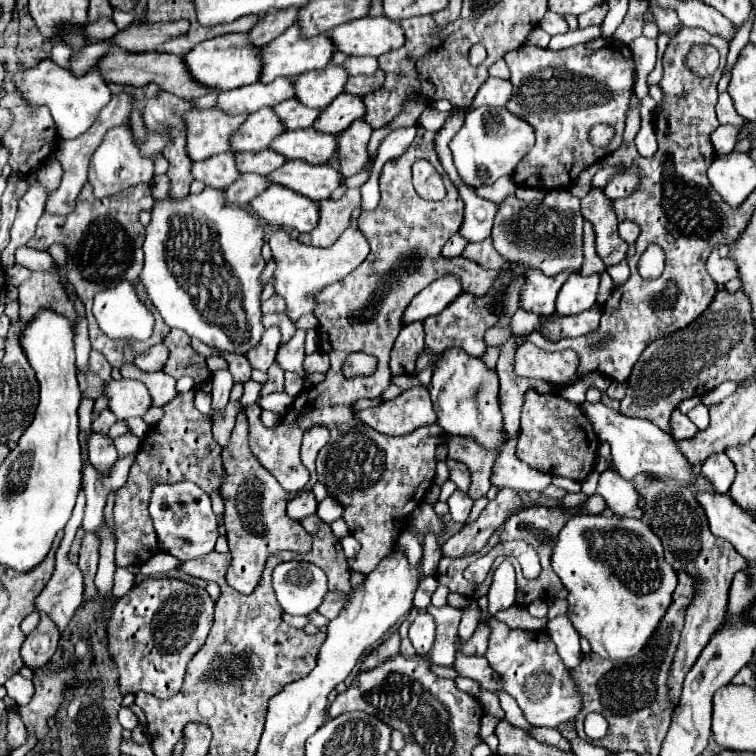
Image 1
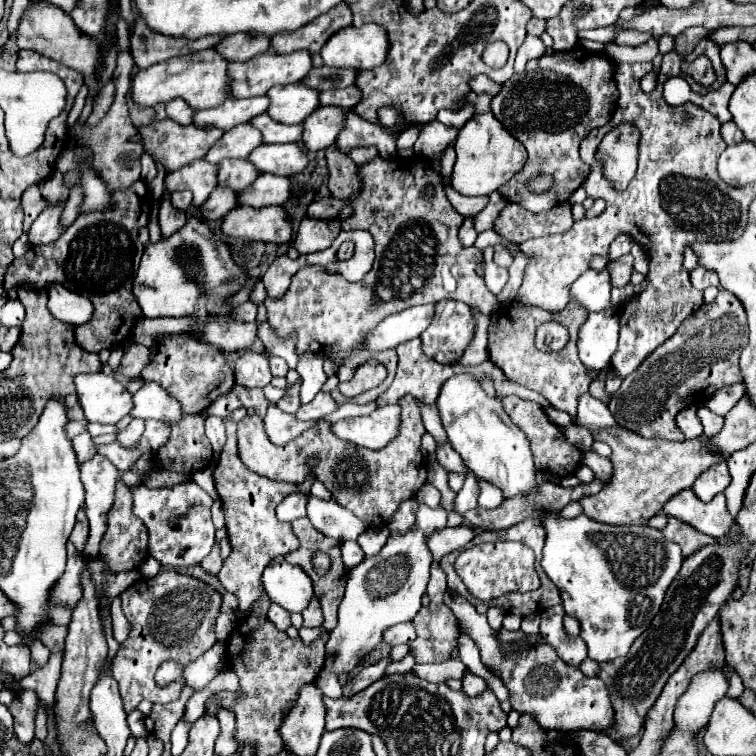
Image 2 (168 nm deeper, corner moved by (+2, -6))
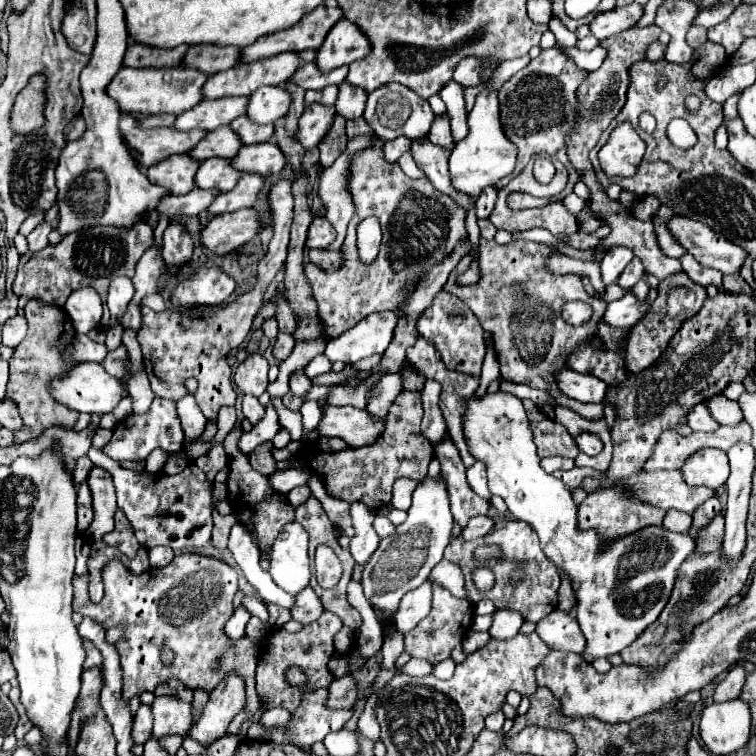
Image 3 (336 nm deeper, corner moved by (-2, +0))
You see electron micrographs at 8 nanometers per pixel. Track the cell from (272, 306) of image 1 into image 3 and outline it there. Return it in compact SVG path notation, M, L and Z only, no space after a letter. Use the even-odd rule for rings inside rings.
M298 370L298 372L294 372L292 374L292 380L290 380L290 390L296 394L296 396L304 396L308 390L310 390L310 378L302 372L302 370Z

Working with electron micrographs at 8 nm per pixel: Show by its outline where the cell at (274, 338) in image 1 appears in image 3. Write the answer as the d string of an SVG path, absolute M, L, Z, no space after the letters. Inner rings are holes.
M252 352L248 354L248 358L238 366L236 374L234 374L234 382L236 386L244 392L244 394L252 394L252 396L260 396L266 392L268 386L268 360L258 354Z

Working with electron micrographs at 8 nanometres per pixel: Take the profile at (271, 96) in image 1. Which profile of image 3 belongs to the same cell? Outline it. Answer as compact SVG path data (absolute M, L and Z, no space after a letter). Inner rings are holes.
M220 98L220 100L202 100L194 106L194 110L186 110L174 122L176 130L216 130L218 124L230 124L234 118L244 114L244 106L248 106L248 98Z

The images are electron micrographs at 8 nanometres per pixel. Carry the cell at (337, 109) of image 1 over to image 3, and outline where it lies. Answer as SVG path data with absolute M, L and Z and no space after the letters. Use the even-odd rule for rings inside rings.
M318 102L308 104L304 108L304 114L300 118L300 128L296 138L304 148L314 148L320 144L324 134L328 134L328 128L332 128L332 118L336 116L334 106L320 106Z

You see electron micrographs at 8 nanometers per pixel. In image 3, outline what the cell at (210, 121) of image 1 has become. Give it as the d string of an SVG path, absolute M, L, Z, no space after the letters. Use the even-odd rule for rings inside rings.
M130 114L120 116L120 132L126 146L136 154L136 160L142 168L156 166L164 158L174 154L190 152L204 136L206 130L188 130L180 132L174 128L140 128L138 120Z

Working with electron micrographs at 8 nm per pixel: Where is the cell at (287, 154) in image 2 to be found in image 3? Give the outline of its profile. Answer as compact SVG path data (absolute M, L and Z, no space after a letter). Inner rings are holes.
M262 142L260 146L242 146L232 158L232 164L242 172L260 172L270 176L278 174L286 166L286 156L276 142Z

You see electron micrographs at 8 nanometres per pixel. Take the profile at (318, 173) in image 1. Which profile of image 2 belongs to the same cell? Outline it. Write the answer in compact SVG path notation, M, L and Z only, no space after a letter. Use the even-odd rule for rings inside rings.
M260 174L248 188L238 192L238 206L280 206L294 198L294 192L290 190L290 182L284 176L272 176L272 174Z

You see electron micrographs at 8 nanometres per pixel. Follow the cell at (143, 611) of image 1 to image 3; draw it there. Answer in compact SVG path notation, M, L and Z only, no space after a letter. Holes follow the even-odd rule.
M180 554L174 556L174 560L164 566L164 568L152 568L140 576L128 574L128 570L118 562L110 562L104 568L104 600L98 604L94 604L89 600L88 595L88 578L74 578L74 610L90 616L95 621L101 623L106 629L124 622L126 626L126 636L124 640L120 640L120 666L124 672L124 686L122 686L122 698L126 702L130 702L130 698L140 696L142 692L154 692L160 684L178 678L182 684L186 684L188 688L204 688L206 692L211 692L214 686L218 686L218 682L224 679L224 676L230 672L236 672L244 678L246 691L246 705L242 712L235 716L227 728L228 734L240 734L240 726L250 720L256 712L258 712L258 694L254 688L254 670L256 670L256 658L258 658L258 648L252 640L228 640L226 632L224 632L224 624L228 622L228 618L232 616L234 608L232 608L232 600L238 592L238 574L226 566L220 560L214 558L206 558L206 556L196 556L196 554ZM164 648L170 648L174 652L174 660L170 664L162 664L160 654ZM216 658L222 658L222 668L216 672L212 672L212 662Z

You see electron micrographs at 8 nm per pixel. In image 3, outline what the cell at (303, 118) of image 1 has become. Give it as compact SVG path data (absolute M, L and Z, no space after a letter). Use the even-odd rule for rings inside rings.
M240 116L236 118L236 122L230 124L230 128L242 138L244 144L260 144L260 142L268 142L264 138L272 138L274 136L274 124L256 124L256 122L248 122L248 118Z

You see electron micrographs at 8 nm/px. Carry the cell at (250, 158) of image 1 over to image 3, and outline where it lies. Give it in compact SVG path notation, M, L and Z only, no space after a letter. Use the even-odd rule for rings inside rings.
M208 158L196 172L196 184L198 188L220 188L222 192L228 192L236 186L240 174L242 172L232 166L230 158Z

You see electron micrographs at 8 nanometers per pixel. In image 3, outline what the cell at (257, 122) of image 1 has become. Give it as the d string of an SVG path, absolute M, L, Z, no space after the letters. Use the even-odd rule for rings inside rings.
M220 126L220 130L212 130L206 136L208 138L198 142L198 146L194 150L190 150L190 156L198 158L200 162L208 160L212 156L232 158L242 148L240 138L236 138L236 134L232 134L230 126Z

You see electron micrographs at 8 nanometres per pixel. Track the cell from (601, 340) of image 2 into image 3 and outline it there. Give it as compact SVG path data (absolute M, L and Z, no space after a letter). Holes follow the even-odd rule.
M650 288L648 300L640 306L636 302L634 294L632 292L626 292L624 298L608 304L608 308L604 312L604 322L608 322L612 328L630 328L630 326L634 326L648 312L652 300L657 298L657 295L657 290Z

